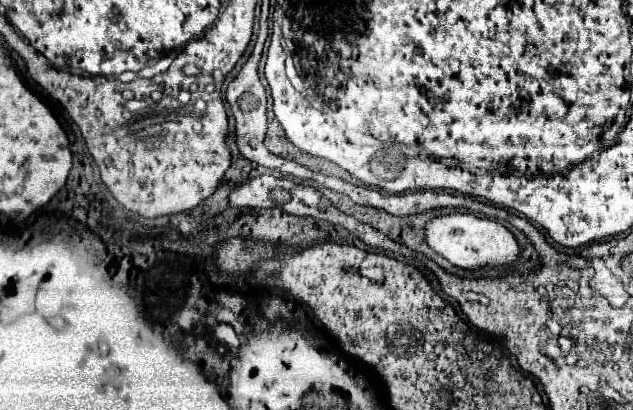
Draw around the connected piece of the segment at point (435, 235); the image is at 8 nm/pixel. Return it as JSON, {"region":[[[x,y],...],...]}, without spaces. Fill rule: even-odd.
{"region":[[[450,213],[432,217],[424,227],[424,243],[438,255],[448,259],[452,265],[458,265],[462,269],[478,269],[484,265],[508,265],[510,261],[514,261],[514,255],[520,253],[514,235],[502,223],[478,217],[474,213]]]}

